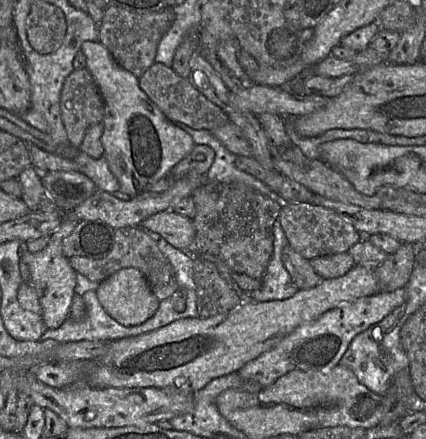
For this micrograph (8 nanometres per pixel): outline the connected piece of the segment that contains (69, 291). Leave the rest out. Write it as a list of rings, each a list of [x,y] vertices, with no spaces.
[[[66,213],[60,227],[50,236],[48,245],[37,253],[31,253],[28,259],[25,258],[30,269],[30,281],[27,283],[37,292],[42,307],[42,318],[48,329],[56,329],[65,322],[75,294],[77,272],[69,263],[69,258],[63,254],[62,242],[73,232],[78,222]]]

